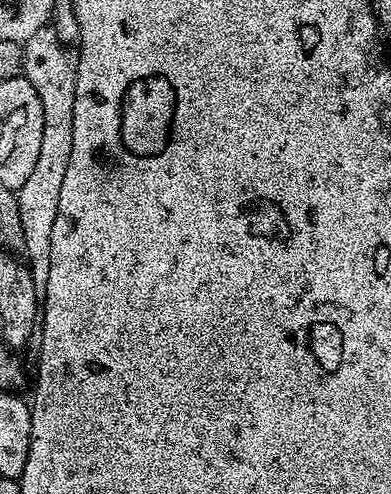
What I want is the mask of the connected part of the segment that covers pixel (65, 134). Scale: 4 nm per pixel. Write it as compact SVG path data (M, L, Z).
M44 27L35 32L29 40L21 45L21 73L29 83L33 83L33 91L37 91L37 99L41 99L43 112L43 130L41 131L41 151L37 154L37 163L29 179L17 191L19 210L21 211L21 231L23 232L22 252L27 253L25 264L33 275L33 291L37 291L39 302L45 300L49 287L49 242L53 239L53 223L57 220L57 207L61 200L61 182L65 179L65 171L69 167L69 155L73 155L73 99L75 98L75 61L67 54L68 46L59 40L54 28Z

